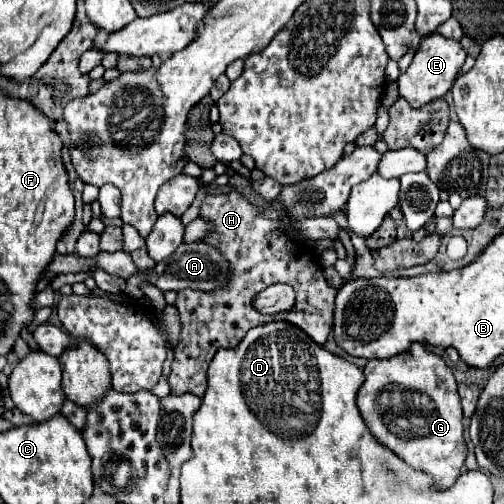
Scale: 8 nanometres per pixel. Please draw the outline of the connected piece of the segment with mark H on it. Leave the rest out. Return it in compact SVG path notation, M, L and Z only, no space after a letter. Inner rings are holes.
M240 192L230 194L208 194L200 204L200 218L208 222L208 234L202 238L204 244L214 246L228 262L226 286L200 292L200 290L178 290L176 310L180 316L180 342L174 350L174 362L170 366L168 384L174 396L206 392L206 372L210 360L220 348L234 348L250 328L268 322L288 322L304 332L318 328L318 336L310 336L316 344L324 344L332 328L332 312L336 288L328 284L324 268L306 244L290 240L280 228L280 212L250 204ZM270 284L290 284L296 290L296 304L290 312L264 316L252 308L252 296L268 288Z

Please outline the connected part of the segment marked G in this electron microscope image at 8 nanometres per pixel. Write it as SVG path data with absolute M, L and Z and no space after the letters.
M412 344L410 350L404 354L386 360L366 362L364 374L366 382L358 392L358 408L374 436L382 444L392 448L410 466L432 474L438 488L448 488L450 484L454 484L454 480L462 474L468 450L464 442L464 416L460 396L456 390L456 380L452 370L444 364L444 360L426 350L424 344Z

